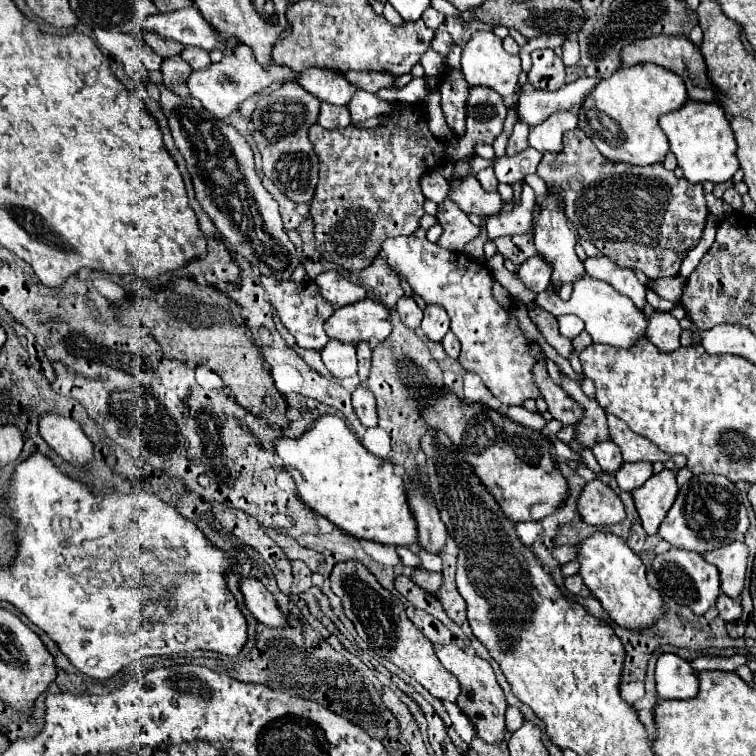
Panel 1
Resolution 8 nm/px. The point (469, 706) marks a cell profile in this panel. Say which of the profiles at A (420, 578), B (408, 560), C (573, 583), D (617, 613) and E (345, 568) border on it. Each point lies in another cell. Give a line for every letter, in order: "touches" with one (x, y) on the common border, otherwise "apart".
A: apart
B: apart
C: apart
D: apart
E: touches (450, 672)

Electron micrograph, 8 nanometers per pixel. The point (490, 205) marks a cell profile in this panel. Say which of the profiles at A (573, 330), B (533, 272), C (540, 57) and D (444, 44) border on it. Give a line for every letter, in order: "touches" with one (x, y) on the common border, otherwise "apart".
A: apart
B: apart
C: apart
D: apart

